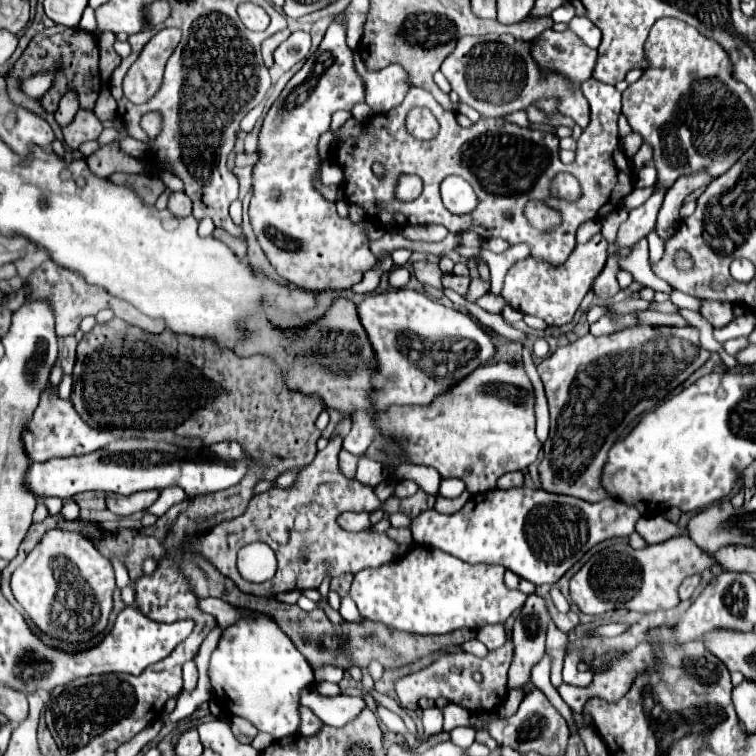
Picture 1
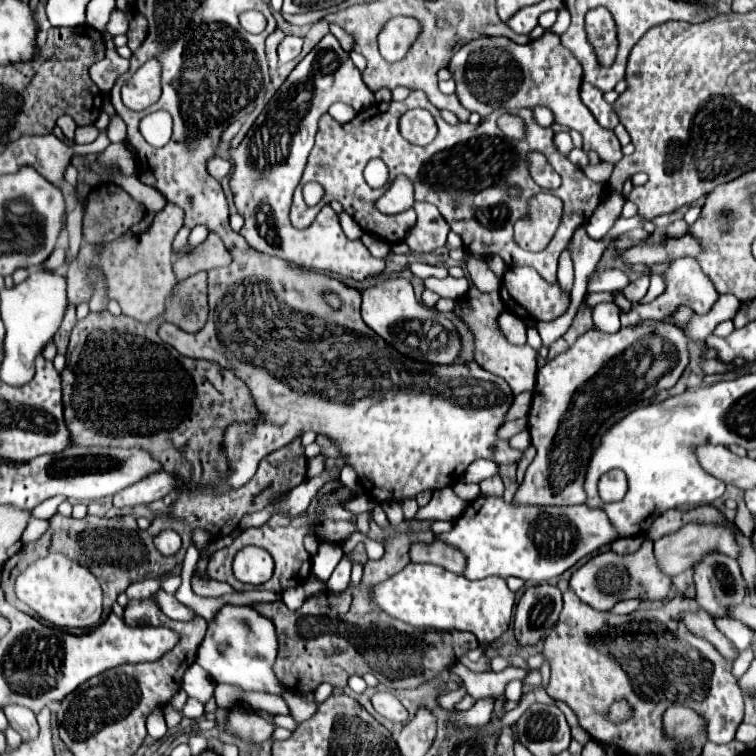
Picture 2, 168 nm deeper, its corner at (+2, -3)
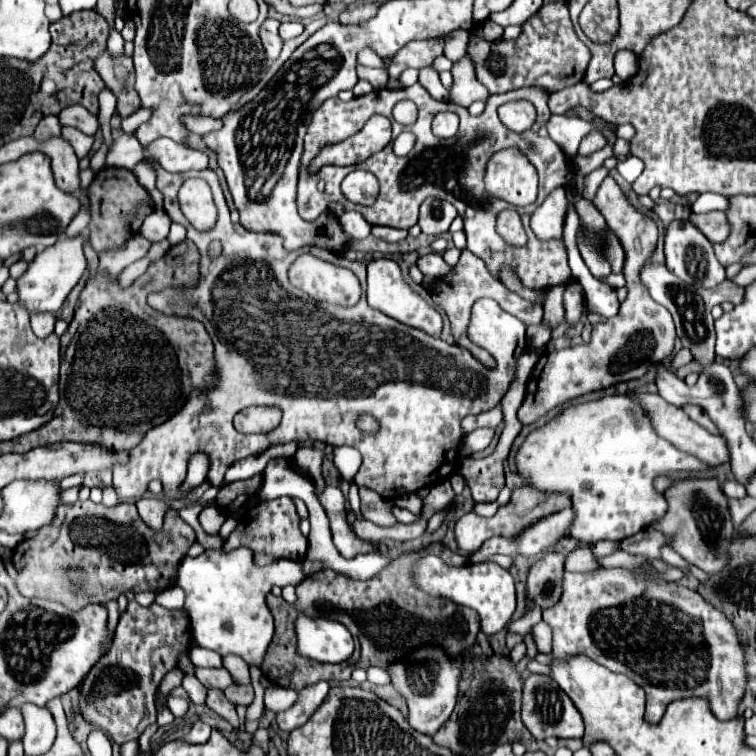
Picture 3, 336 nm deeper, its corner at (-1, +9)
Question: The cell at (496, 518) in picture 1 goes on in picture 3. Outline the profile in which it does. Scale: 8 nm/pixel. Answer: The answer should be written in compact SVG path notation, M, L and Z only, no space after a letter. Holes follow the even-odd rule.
M566 508L562 512L550 514L530 528L526 528L516 538L490 538L482 544L482 548L472 556L472 562L484 562L492 554L524 554L524 556L536 556L542 550L548 550L552 544L556 544L568 530L568 524L572 522L574 512L572 508Z

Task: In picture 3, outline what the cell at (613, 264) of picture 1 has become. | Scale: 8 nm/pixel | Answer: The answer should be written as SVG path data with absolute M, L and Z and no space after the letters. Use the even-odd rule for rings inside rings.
M724 212L691 213L689 219L710 242L722 242L730 236L730 222Z

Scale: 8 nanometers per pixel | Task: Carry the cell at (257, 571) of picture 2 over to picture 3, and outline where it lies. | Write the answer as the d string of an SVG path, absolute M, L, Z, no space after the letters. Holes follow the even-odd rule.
M244 546L230 552L222 548L206 550L196 558L186 556L178 570L178 586L186 594L184 608L188 610L192 636L198 646L220 654L232 652L256 666L262 664L274 634L274 620L266 606L268 592L274 586L296 586L300 580L304 580L302 564L294 560L274 560L268 566L258 566L254 564L252 550Z

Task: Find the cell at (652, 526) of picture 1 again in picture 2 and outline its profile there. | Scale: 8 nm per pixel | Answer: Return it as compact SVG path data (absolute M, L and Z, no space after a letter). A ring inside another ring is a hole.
M689 522L683 528L679 528L679 532L659 538L655 542L655 556L661 560L663 570L667 570L667 574L671 574L671 576L677 576L679 572L695 568L707 554L713 554L713 552L739 560L741 548L739 548L739 542L737 542L737 536L735 536L737 532L739 532L739 528L727 528L727 522L725 524L695 524L695 522Z

